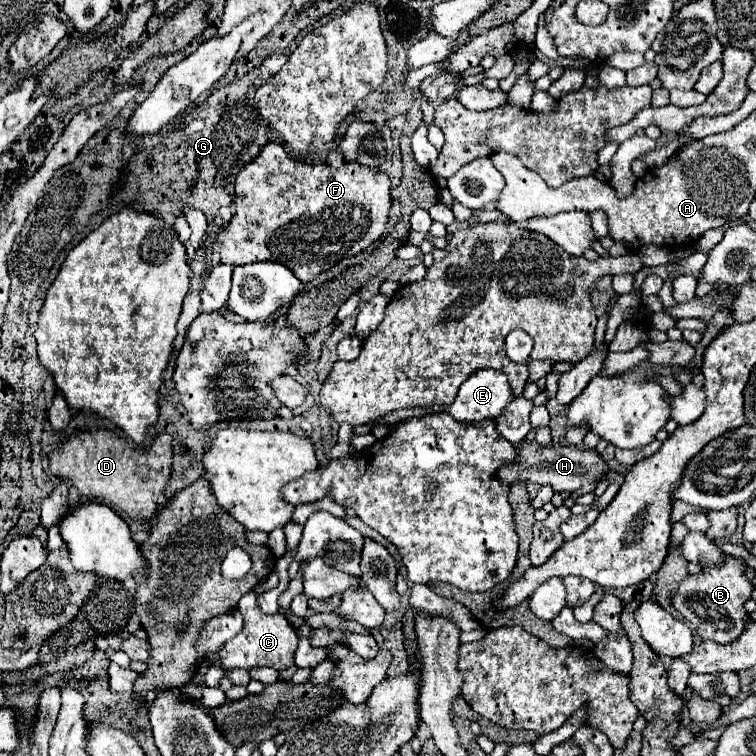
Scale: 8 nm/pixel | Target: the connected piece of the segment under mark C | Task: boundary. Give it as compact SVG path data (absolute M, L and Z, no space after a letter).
M248 592L240 598L237 610L243 615L244 628L222 646L222 650L218 652L220 664L208 666L208 670L204 674L204 686L208 686L208 688L216 688L220 678L230 668L250 670L254 666L270 666L276 670L284 670L284 668L294 666L294 652L298 648L298 638L296 638L296 630L288 624L288 620L282 614L272 614L272 616L262 614L254 592Z

